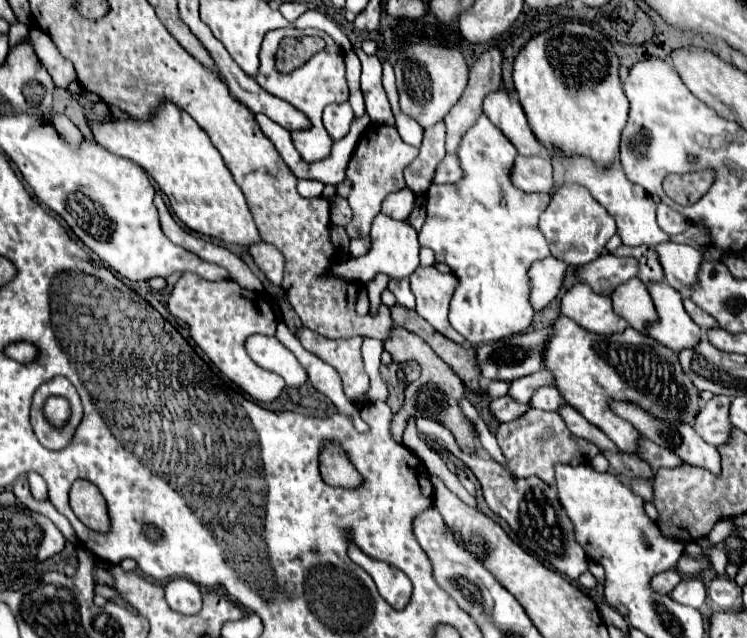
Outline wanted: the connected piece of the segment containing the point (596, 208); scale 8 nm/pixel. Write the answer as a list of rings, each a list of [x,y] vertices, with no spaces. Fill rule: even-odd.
[[[561,186],[547,206],[547,210],[539,218],[539,232],[547,238],[551,256],[557,260],[563,260],[569,266],[581,266],[587,262],[593,262],[605,252],[607,240],[615,234],[615,222],[607,214],[603,206],[597,204],[595,198],[589,196],[589,192],[579,186]]]

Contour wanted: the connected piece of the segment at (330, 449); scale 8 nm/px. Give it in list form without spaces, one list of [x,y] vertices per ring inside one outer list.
[[[326,442],[319,456],[321,478],[331,486],[359,486],[361,476],[348,456],[334,443]]]

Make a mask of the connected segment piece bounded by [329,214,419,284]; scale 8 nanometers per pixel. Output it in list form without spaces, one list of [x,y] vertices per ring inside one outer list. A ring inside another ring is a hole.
[[[379,214],[373,220],[373,226],[371,226],[371,248],[369,248],[369,252],[365,256],[359,256],[359,258],[349,258],[349,260],[333,262],[331,268],[329,268],[329,275],[344,278],[346,281],[355,284],[369,282],[377,274],[387,274],[389,278],[403,280],[417,266],[419,266],[417,232],[409,224],[405,224],[405,220],[391,220],[389,216]]]

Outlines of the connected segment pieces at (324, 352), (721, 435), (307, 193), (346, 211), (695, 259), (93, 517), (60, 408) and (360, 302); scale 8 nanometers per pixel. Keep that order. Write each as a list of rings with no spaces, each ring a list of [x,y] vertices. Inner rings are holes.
[[[301,328],[297,332],[297,338],[301,340],[305,350],[313,352],[339,372],[345,396],[349,400],[357,400],[369,390],[369,376],[365,372],[361,356],[361,342],[363,342],[361,336],[351,340],[331,340],[319,336],[309,328]]]
[[[713,396],[707,404],[705,410],[699,410],[693,428],[703,436],[705,442],[719,446],[727,440],[731,424],[727,420],[727,408],[729,408],[729,398],[727,396]]]
[[[299,180],[299,186],[297,186],[299,194],[303,198],[315,198],[315,196],[321,196],[323,192],[323,184],[321,182],[313,182],[313,180]]]
[[[337,196],[333,206],[331,206],[331,222],[339,224],[339,226],[347,226],[349,220],[351,220],[351,208],[349,208],[345,198]]]
[[[675,242],[661,244],[655,250],[657,250],[661,266],[665,270],[667,284],[673,286],[679,294],[689,296],[691,288],[699,282],[703,252],[693,246],[675,244]]]
[[[77,479],[69,492],[69,504],[70,501],[72,501],[71,509],[81,522],[82,515],[79,513],[87,513],[87,522],[83,523],[84,525],[98,532],[107,530],[109,524],[107,506],[101,492],[93,483],[85,479]]]
[[[51,396],[45,402],[45,416],[53,426],[63,426],[69,418],[69,402],[59,396]]]
[[[361,284],[359,298],[357,298],[357,314],[365,316],[369,312],[369,298],[367,298],[367,284]]]

